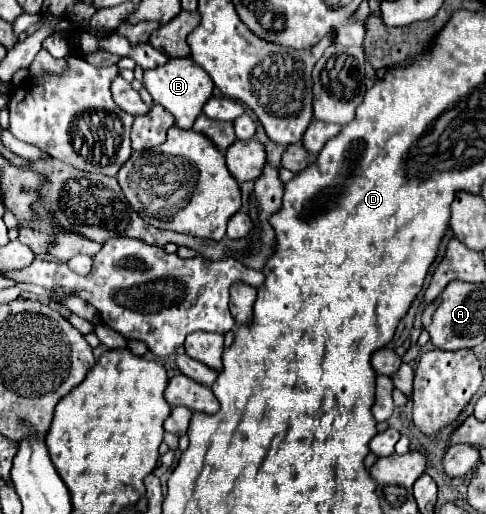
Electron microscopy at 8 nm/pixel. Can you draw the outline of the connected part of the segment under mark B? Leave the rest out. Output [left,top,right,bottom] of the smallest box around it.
[143,58,213,130]

